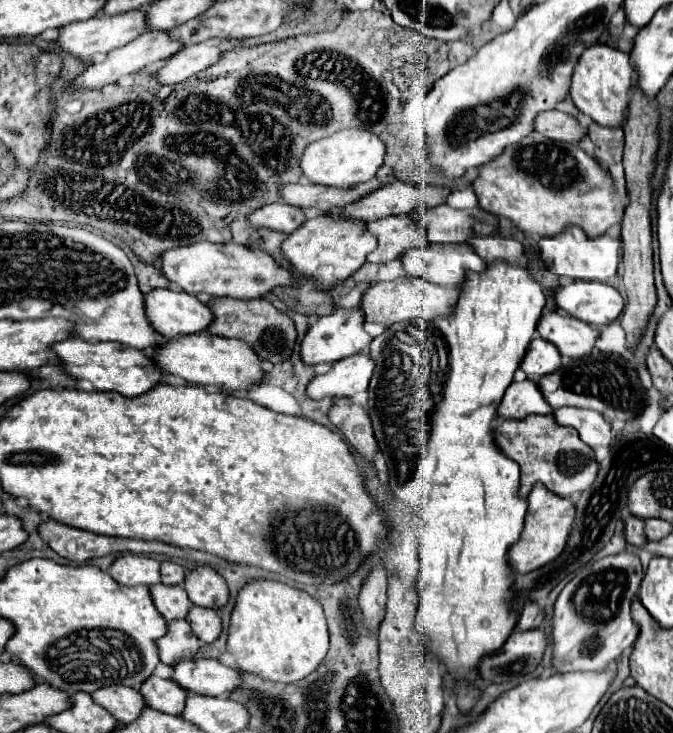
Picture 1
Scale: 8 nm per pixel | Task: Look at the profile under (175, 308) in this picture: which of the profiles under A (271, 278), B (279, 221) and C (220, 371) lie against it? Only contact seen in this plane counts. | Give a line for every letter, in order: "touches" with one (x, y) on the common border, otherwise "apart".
A: touches (183, 290)
B: apart
C: touches (184, 335)

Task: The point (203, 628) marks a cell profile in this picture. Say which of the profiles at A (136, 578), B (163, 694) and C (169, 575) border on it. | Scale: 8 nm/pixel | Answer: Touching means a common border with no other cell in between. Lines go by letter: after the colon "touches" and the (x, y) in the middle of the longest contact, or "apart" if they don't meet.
A: apart
B: apart
C: apart

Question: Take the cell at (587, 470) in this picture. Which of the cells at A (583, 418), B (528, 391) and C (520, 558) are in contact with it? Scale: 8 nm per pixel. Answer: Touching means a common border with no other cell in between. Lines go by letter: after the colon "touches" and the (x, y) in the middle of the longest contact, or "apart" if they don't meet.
A: touches (571, 427)
B: touches (528, 415)
C: touches (550, 490)

